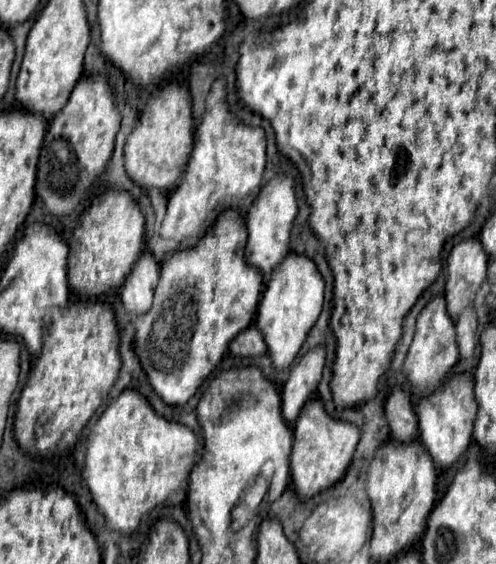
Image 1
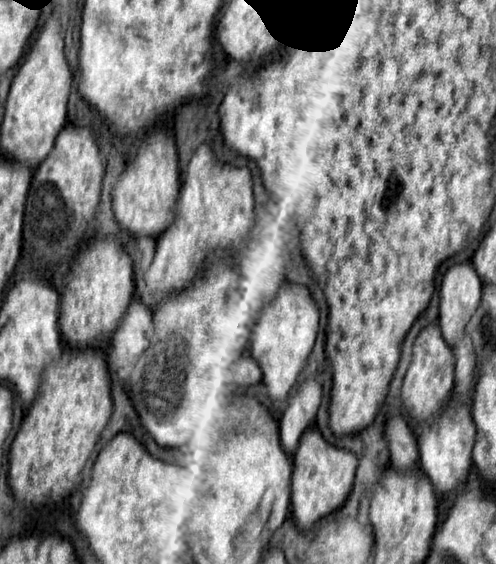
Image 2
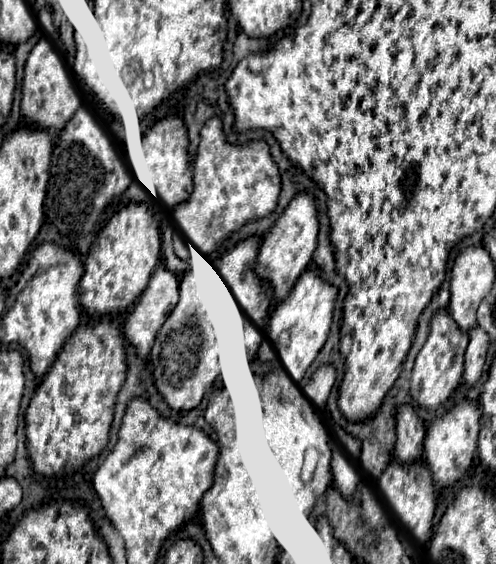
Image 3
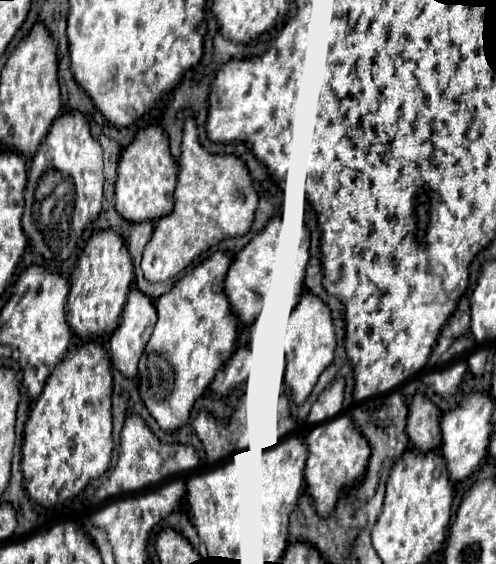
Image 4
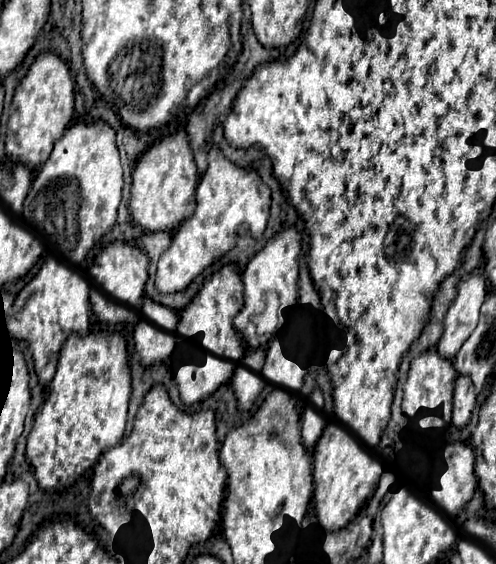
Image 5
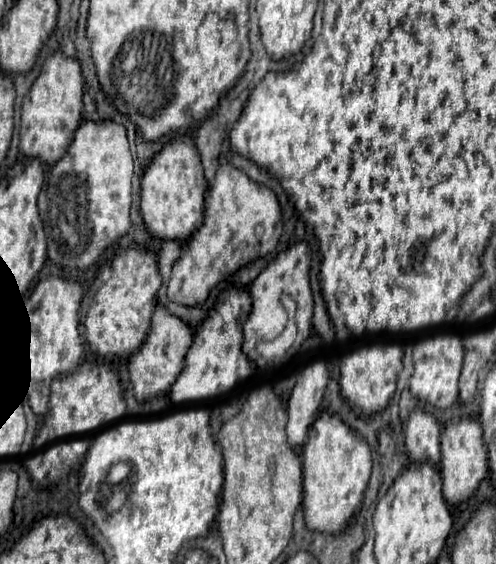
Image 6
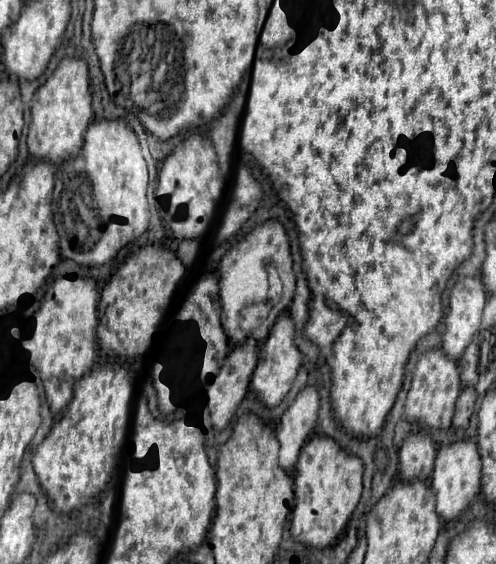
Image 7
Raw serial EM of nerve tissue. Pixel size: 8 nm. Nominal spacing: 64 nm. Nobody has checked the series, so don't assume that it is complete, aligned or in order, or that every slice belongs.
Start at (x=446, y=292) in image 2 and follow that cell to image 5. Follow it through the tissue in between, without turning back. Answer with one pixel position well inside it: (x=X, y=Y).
(x=461, y=319)

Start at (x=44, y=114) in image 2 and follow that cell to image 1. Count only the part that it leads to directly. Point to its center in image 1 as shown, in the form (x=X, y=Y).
(x=56, y=47)

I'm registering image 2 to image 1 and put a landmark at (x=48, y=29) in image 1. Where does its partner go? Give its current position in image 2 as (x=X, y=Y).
(x=31, y=75)

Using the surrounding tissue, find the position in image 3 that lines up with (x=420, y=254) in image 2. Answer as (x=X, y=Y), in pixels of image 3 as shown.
(x=433, y=235)

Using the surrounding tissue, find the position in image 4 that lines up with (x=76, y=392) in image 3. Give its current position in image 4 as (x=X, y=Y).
(x=72, y=410)

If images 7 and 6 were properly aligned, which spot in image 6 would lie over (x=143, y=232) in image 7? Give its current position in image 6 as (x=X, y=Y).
(x=124, y=238)

